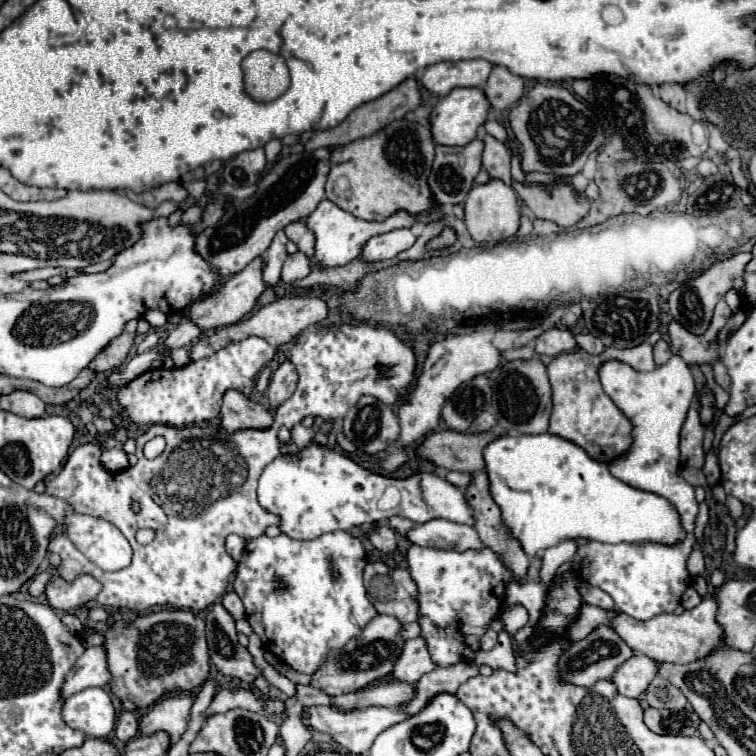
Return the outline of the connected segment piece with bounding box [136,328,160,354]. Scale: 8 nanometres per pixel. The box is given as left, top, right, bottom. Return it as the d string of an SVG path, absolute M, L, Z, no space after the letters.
M152 328L152 330L146 334L146 338L138 344L138 348L136 348L136 350L142 354L142 352L146 352L148 348L156 348L158 344L160 344L160 334Z

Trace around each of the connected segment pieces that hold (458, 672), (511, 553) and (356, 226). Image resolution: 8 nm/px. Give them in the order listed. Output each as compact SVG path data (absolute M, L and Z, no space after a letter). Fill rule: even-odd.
M458 662L458 666L446 666L446 668L436 668L428 674L424 674L418 682L416 682L416 696L410 704L404 706L406 712L410 714L418 714L420 710L424 710L430 702L430 698L434 698L436 694L448 692L454 694L460 684L464 684L468 678L476 676L480 670L474 662Z
M476 472L472 484L466 488L466 500L472 504L474 514L476 514L476 532L480 534L480 538L484 540L484 544L494 550L494 554L498 554L498 558L502 558L502 562L506 562L506 568L514 574L516 582L524 582L526 580L526 572L530 566L530 558L526 556L526 552L522 550L520 542L510 534L510 528L502 522L498 504L494 502L494 498L490 498L490 490L488 490L488 476L484 472Z
M322 200L318 204L318 208L308 216L306 224L308 228L314 232L316 236L316 242L314 242L314 256L318 260L318 266L320 268L336 268L336 266L346 266L348 262L356 260L360 254L362 254L362 246L378 236L378 234L386 234L390 230L396 230L396 228L412 228L416 222L424 220L426 216L430 216L434 212L434 208L428 212L428 214L410 214L406 210L398 210L394 212L390 218L382 220L382 222L366 222L366 220L358 220L354 218L350 212L334 206L334 202L330 200Z

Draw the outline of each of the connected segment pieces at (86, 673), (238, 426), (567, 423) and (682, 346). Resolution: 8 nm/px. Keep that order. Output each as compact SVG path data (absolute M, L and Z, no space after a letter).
M104 646L86 648L86 652L78 658L76 666L70 670L70 674L64 682L62 698L68 698L90 686L106 688L110 678L112 678L112 674L110 674L108 662L106 662L106 648Z
M236 390L226 392L224 404L222 404L222 428L228 434L234 434L246 428L264 430L264 428L270 428L272 422L274 422L272 412L266 410L262 404L248 400L244 394Z
M640 344L628 350L606 348L606 352L600 356L592 356L584 350L576 350L576 352L568 352L552 358L552 362L548 364L548 378L552 386L552 414L550 414L548 432L578 444L592 458L602 462L610 462L622 456L632 442L632 424L616 408L616 404L604 394L602 384L598 380L598 368L610 360L620 360L632 366L634 370L642 370L642 372L656 368L652 360L650 344Z
M672 322L668 326L668 332L670 332L670 344L672 344L674 352L688 366L702 366L702 364L718 360L718 346L716 346L716 342L712 342L710 346L704 346L698 336L690 334L678 322Z

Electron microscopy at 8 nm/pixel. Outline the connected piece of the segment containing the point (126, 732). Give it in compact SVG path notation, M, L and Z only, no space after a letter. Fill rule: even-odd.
M124 712L118 718L118 722L116 722L116 736L122 742L128 742L134 736L138 736L138 718L132 712Z

